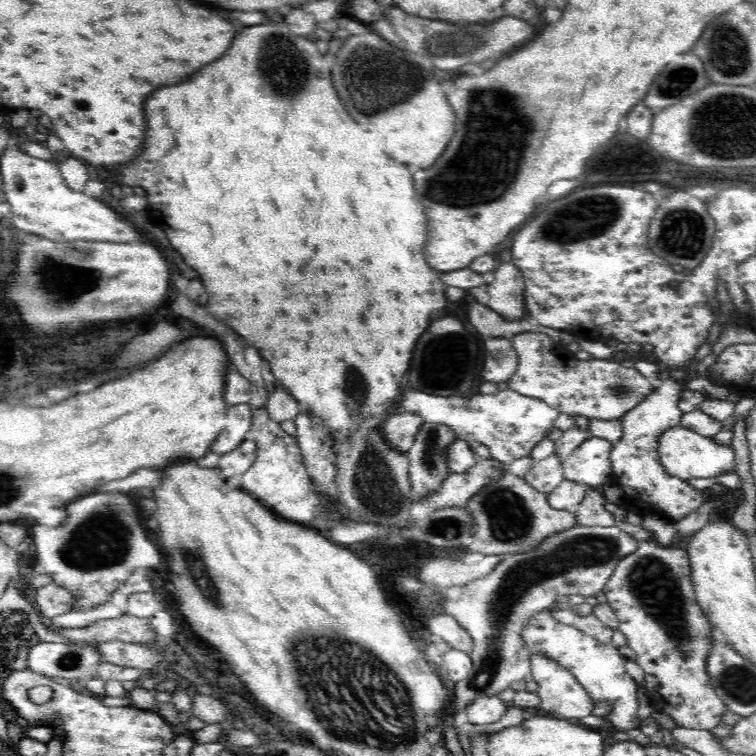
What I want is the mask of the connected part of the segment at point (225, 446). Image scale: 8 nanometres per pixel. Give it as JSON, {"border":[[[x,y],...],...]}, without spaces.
{"border":[[[249,404],[229,405],[225,429],[216,436],[216,440],[210,446],[209,451],[223,455],[238,448],[244,442],[244,439],[247,438],[252,419],[252,411]]]}

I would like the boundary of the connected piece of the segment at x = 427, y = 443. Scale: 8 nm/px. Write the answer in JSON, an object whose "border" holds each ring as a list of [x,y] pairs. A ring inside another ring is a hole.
{"border":[[[424,422],[420,426],[414,444],[406,452],[414,501],[438,490],[438,484],[452,473],[446,466],[446,450],[456,439],[454,431],[444,424]]]}

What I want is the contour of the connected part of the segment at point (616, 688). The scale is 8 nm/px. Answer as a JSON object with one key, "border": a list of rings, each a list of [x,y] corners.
{"border":[[[547,608],[542,609],[525,624],[521,635],[527,644],[529,654],[543,652],[559,666],[569,669],[590,694],[595,704],[609,701],[612,705],[612,713],[608,715],[607,720],[617,731],[630,733],[633,729],[639,729],[641,718],[637,714],[640,708],[637,697],[638,687],[636,681],[627,673],[625,667],[627,659],[618,647],[610,643],[600,643],[596,638],[586,635],[572,625],[558,621]]]}

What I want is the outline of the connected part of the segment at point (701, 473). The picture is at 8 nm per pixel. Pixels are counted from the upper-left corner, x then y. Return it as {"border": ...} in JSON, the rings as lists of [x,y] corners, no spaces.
{"border":[[[682,425],[669,428],[665,433],[662,433],[657,449],[666,474],[677,476],[682,480],[708,478],[719,474],[728,474],[735,470],[736,454],[730,444],[728,446],[718,444],[712,437],[702,436]]]}

